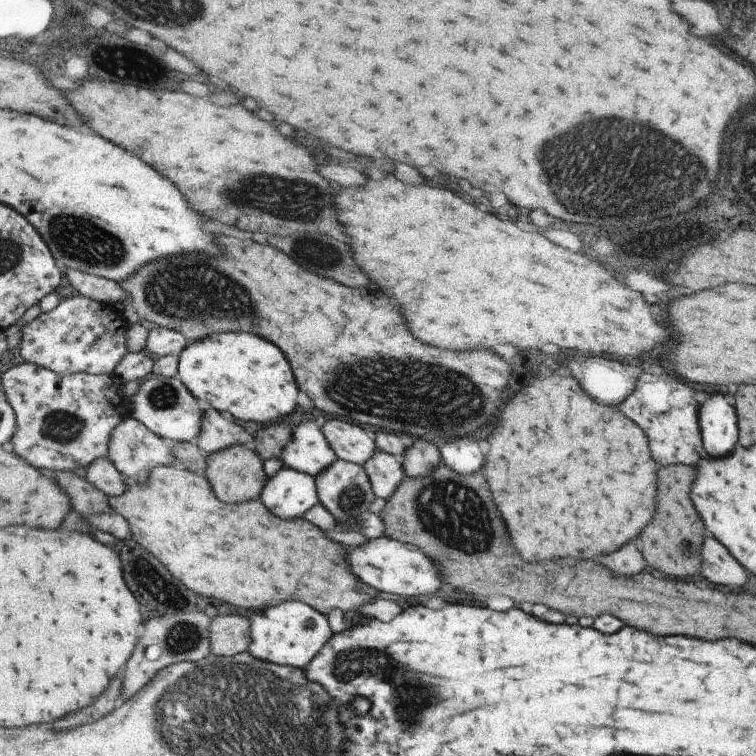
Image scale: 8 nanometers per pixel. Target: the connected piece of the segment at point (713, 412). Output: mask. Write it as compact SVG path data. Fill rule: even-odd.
M721 394L699 398L697 424L701 432L704 454L709 458L725 458L737 445L737 419L733 406Z

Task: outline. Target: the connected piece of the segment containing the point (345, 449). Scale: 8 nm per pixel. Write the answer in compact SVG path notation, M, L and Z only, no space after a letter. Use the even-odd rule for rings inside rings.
M334 417L324 422L321 430L341 460L365 465L380 450L376 439L373 440L367 430L353 422Z

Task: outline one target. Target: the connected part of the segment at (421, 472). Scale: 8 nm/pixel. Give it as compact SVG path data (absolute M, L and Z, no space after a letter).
M419 440L415 444L415 448L406 448L405 455L401 460L408 477L425 478L441 466L442 456L435 444Z

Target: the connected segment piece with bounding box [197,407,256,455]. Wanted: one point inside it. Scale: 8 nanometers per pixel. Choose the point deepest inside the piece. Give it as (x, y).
(221, 431)

